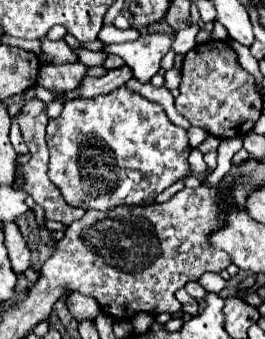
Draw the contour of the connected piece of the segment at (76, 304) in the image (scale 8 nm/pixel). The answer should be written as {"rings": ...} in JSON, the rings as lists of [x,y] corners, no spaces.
{"rings":[[[70,293],[68,295],[68,307],[76,319],[95,319],[101,312],[101,307],[92,299],[80,295],[80,293]]]}

